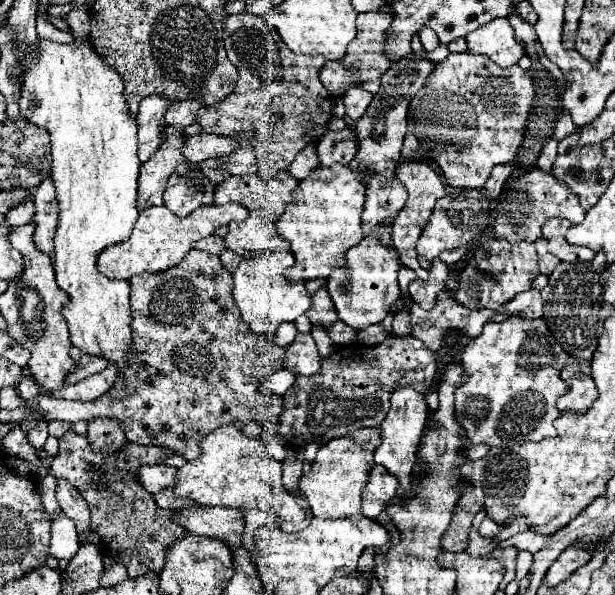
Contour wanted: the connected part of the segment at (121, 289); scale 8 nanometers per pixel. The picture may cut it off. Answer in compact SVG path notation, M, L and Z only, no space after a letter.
M36 38L32 44L34 58L24 58L24 80L20 88L20 112L28 122L48 130L52 140L52 180L56 186L56 198L60 204L60 220L54 236L56 254L54 270L56 284L70 296L62 308L68 320L72 346L84 354L98 354L116 366L122 374L132 354L132 330L130 330L130 284L126 280L110 280L96 268L98 254L122 240L126 240L138 220L136 188L140 160L136 156L136 124L128 114L124 98L124 82L120 74L104 62L88 40L72 40L70 44L58 44L46 38Z

